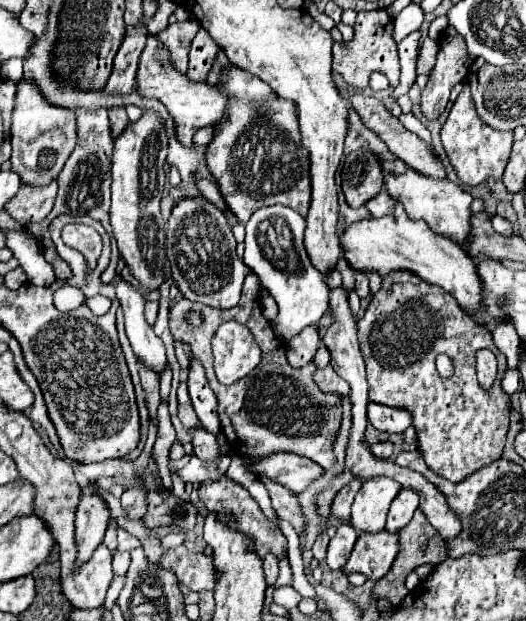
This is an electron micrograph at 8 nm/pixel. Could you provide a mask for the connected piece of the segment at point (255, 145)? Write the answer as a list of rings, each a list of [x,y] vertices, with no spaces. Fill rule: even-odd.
[[[232,68],[232,74],[224,78],[224,84],[230,94],[230,110],[226,110],[226,118],[216,126],[214,142],[208,144],[206,166],[210,174],[216,178],[228,208],[242,224],[246,224],[258,208],[274,204],[274,190],[278,190],[276,204],[294,208],[300,216],[306,216],[310,204],[310,164],[308,154],[306,150],[302,150],[300,144],[294,102],[278,98],[266,82],[240,68]]]

